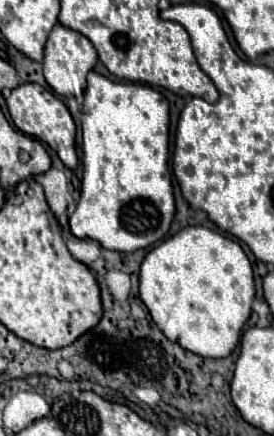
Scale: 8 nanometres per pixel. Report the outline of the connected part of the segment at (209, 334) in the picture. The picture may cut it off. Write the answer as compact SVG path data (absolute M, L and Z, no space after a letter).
M201 225L185 227L155 245L145 255L139 271L139 297L149 309L155 325L169 341L179 343L183 349L199 357L229 357L235 345L239 343L245 321L251 315L251 303L255 299L253 269L241 245L233 239L227 239L221 233Z

